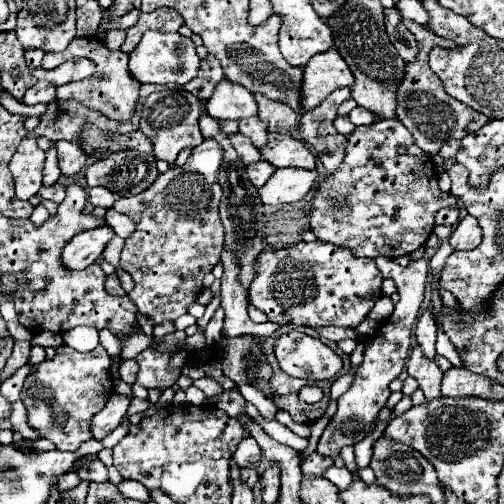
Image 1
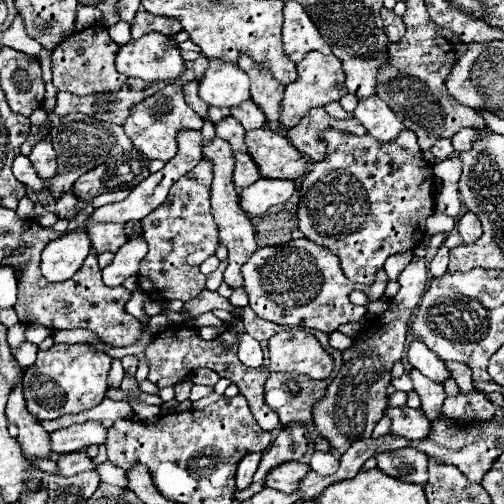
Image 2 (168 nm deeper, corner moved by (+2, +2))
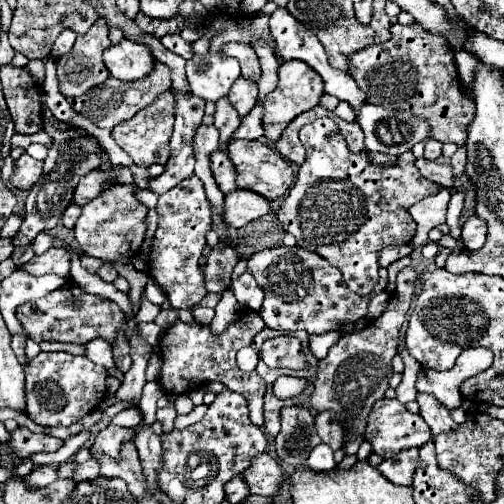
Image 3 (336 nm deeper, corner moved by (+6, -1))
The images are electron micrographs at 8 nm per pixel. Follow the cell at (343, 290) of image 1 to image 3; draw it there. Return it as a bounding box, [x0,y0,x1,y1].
[247,247,387,335]

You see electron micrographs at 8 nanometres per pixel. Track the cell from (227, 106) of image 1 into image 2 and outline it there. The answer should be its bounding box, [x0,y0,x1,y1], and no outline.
[199,58,249,108]

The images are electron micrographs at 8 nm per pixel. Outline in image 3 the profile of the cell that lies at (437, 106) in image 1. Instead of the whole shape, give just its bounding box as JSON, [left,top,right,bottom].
[351,23,475,145]

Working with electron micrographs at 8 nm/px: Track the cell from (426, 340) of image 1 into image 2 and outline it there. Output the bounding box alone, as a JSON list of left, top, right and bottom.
[407,340,451,384]

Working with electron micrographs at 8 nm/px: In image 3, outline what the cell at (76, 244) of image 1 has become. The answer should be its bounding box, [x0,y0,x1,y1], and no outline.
[23,247,71,277]

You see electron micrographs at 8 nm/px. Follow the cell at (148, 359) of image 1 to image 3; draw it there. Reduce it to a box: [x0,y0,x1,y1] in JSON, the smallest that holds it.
[159,311,265,427]

